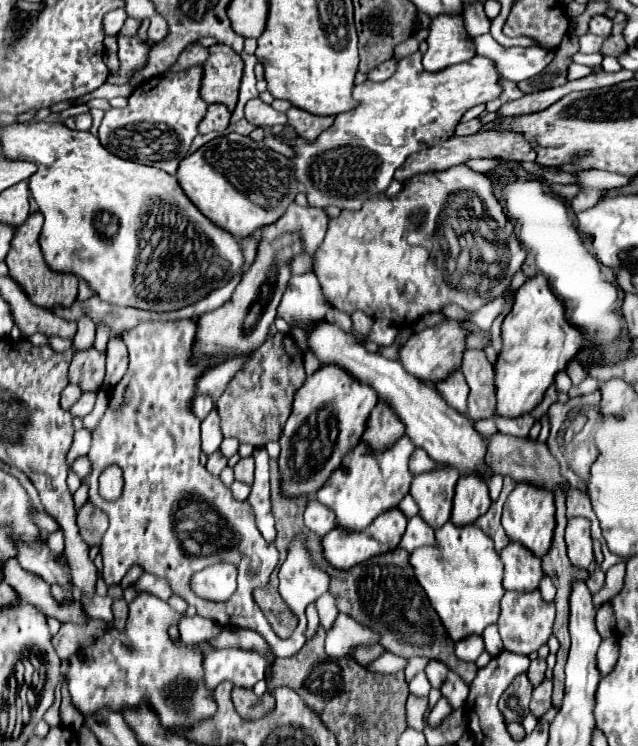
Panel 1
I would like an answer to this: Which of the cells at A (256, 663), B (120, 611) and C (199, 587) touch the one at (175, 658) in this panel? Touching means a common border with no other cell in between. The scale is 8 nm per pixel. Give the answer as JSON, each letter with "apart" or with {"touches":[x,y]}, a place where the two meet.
{"A":{"touches":[203,675]},"B":{"touches":[126,621]},"C":"apart"}

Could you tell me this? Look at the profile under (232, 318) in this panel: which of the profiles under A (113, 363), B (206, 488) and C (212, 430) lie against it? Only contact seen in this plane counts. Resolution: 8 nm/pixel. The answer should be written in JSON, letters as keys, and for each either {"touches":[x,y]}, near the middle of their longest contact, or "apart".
{"A":"apart","B":{"touches":[205,354]},"C":"apart"}

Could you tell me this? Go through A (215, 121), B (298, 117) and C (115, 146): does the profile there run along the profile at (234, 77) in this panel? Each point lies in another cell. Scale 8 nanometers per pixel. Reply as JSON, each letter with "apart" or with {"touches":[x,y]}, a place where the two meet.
{"A":{"touches":[222,104]},"B":"apart","C":{"touches":[201,84]}}

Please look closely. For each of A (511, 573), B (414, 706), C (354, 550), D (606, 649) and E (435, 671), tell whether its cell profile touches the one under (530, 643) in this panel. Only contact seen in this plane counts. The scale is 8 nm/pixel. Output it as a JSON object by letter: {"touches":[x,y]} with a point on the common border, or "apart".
{"A":{"touches":[522,592]},"B":"apart","C":"apart","D":"apart","E":"apart"}

